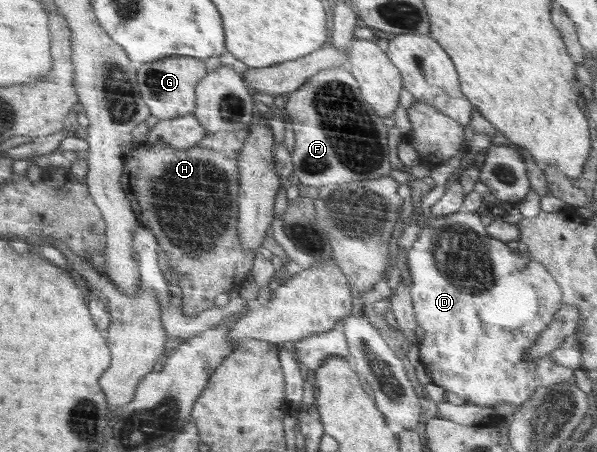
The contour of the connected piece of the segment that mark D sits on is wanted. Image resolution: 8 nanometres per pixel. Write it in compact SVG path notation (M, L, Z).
M461 209L453 215L424 220L427 226L421 226L413 247L402 254L402 262L417 325L425 331L418 345L419 359L432 383L456 393L471 405L511 404L517 409L540 387L575 381L574 369L557 365L551 355L528 359L529 349L564 305L563 290L548 268L531 255L520 255L505 242L494 239L476 212Z

